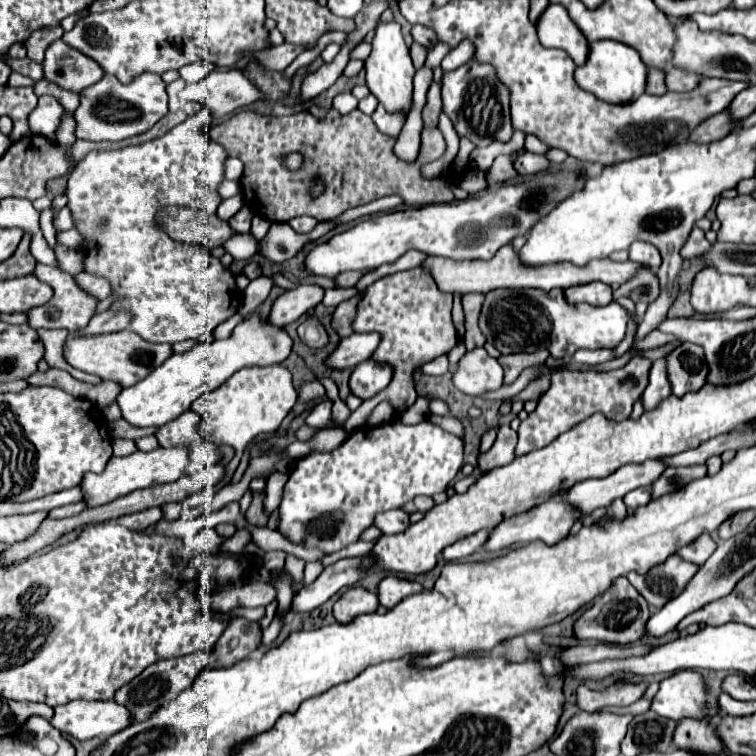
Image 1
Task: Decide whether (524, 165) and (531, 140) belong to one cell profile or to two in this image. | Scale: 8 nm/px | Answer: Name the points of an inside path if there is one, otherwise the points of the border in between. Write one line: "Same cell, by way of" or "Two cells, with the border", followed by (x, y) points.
Two cells, with the border (526, 152), (531, 151), (532, 153), (546, 154)

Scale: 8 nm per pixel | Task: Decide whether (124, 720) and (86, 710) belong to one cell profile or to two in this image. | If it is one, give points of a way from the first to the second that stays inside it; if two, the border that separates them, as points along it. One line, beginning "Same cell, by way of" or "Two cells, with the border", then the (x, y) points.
Same cell, by way of (104, 710)

